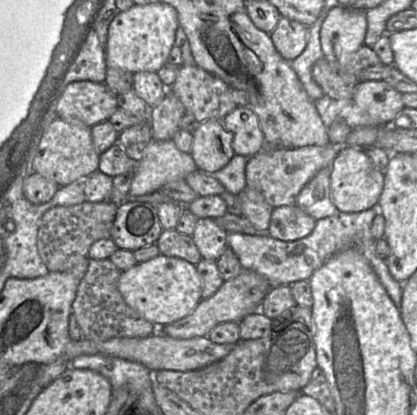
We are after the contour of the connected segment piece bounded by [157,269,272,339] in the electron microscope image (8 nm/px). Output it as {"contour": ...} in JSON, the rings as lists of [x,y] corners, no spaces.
{"contour":[[[242,269],[234,278],[224,281],[211,297],[202,299],[196,308],[184,318],[164,327],[157,327],[166,336],[177,339],[190,339],[207,336],[212,328],[223,322],[240,322],[247,315],[260,309],[260,305],[272,289],[271,283],[253,270]]]}

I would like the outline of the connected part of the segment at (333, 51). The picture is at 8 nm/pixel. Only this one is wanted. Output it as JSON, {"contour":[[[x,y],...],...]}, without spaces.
{"contour":[[[337,6],[331,9],[320,30],[324,58],[332,67],[344,67],[351,56],[364,45],[367,32],[366,11]]]}

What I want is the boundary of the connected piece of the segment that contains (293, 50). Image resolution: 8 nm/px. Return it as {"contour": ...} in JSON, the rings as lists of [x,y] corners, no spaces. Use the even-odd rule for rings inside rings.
{"contour":[[[281,17],[269,35],[281,57],[291,62],[306,48],[308,27],[295,20]]]}

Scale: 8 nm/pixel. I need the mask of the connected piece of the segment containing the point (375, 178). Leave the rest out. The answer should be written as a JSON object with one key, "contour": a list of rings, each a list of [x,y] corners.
{"contour":[[[344,147],[331,166],[330,186],[334,205],[340,212],[361,212],[378,208],[384,188],[385,174],[380,171],[367,154],[367,149]]]}

